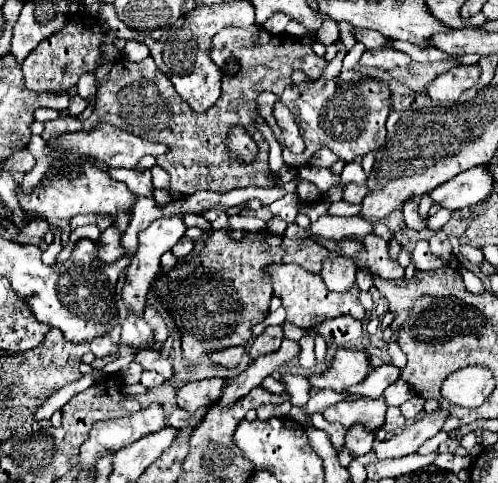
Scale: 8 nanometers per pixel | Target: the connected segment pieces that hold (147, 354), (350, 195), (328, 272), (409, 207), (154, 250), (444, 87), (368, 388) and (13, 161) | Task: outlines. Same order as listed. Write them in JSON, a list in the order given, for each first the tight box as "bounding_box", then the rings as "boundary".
[{"bounding_box":[136,348,172,380],"boundary":[[[150,348],[150,350],[138,352],[136,362],[142,364],[144,370],[157,371],[157,373],[161,374],[166,380],[172,378],[172,364],[170,364],[170,360],[162,358],[162,354],[160,354],[158,350],[152,350],[152,348]]]},{"bounding_box":[344,184,366,204],"boundary":[[[348,184],[344,186],[344,200],[350,204],[360,204],[362,198],[366,196],[366,184],[358,186],[358,184]]]},{"bounding_box":[320,256,356,292],"boundary":[[[344,256],[326,258],[320,276],[332,292],[346,292],[356,282],[356,264]]]},{"bounding_box":[402,202,428,230],"boundary":[[[406,202],[404,206],[402,206],[402,216],[404,216],[404,222],[406,222],[406,226],[408,228],[414,228],[414,230],[422,230],[422,228],[426,228],[428,226],[428,222],[426,220],[422,220],[420,218],[420,214],[418,214],[418,204],[416,202]]]},{"bounding_box":[122,214,186,314],"boundary":[[[174,214],[174,216],[162,216],[158,220],[154,220],[146,230],[138,232],[138,252],[134,254],[130,266],[126,268],[126,284],[122,288],[122,298],[124,302],[138,314],[144,314],[144,306],[146,306],[146,294],[150,290],[150,282],[154,282],[158,266],[160,266],[160,258],[164,252],[168,252],[186,232],[186,224],[184,224],[184,214]]]},{"bounding_box":[428,64,480,102],"boundary":[[[458,64],[450,68],[446,74],[440,74],[428,86],[428,96],[436,102],[456,102],[460,94],[472,88],[480,78],[480,66],[464,66]]]},{"bounding_box":[354,364,400,398],"boundary":[[[384,364],[380,368],[376,368],[374,372],[370,372],[366,376],[364,382],[360,382],[358,386],[354,386],[354,394],[360,394],[360,396],[370,396],[370,398],[380,398],[382,392],[394,384],[400,376],[400,370],[392,364]]]},{"bounding_box":[4,150,36,174],"boundary":[[[20,150],[10,160],[4,162],[6,170],[10,170],[14,174],[26,174],[26,172],[30,172],[34,168],[34,164],[36,164],[36,160],[28,150]]]}]

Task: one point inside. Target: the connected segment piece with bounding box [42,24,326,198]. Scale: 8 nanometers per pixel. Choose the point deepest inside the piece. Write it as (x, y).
(140, 99)

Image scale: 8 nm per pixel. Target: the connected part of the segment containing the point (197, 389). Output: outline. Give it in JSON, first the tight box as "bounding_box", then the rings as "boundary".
{"bounding_box":[176,378,224,412],"boundary":[[[206,378],[200,382],[184,384],[176,394],[178,408],[182,408],[186,412],[194,412],[202,406],[210,406],[220,398],[222,388],[224,388],[222,378]]]}

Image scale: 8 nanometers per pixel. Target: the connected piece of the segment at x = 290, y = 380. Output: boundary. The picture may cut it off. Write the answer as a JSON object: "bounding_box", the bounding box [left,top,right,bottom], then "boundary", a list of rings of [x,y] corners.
{"bounding_box":[280,373,311,407],"boundary":[[[286,373],[280,379],[286,386],[289,401],[293,406],[304,407],[309,399],[311,385],[306,377]]]}

